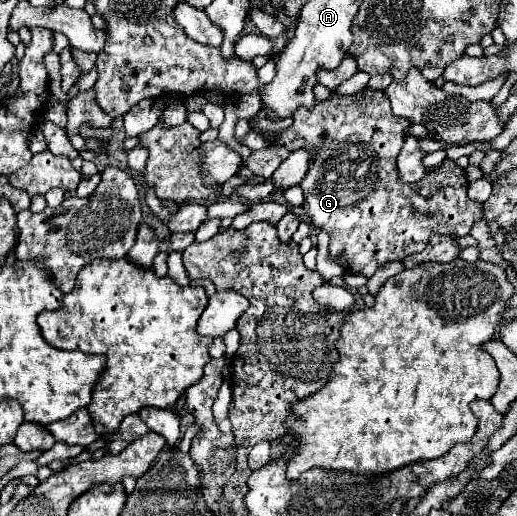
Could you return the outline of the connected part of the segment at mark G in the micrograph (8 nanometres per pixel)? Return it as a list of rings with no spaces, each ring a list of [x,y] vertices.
[[[365,88],[357,94],[351,94],[351,96],[345,96],[345,94],[339,94],[339,92],[331,92],[331,96],[327,100],[317,100],[311,108],[305,108],[305,106],[299,106],[295,112],[293,112],[293,124],[283,130],[281,134],[275,136],[275,142],[285,146],[287,150],[309,150],[313,154],[313,160],[309,164],[309,170],[305,174],[305,178],[301,180],[301,188],[303,188],[303,194],[305,194],[305,202],[303,202],[303,210],[307,212],[307,216],[311,218],[311,222],[315,226],[319,226],[321,230],[327,230],[329,236],[331,236],[331,244],[329,244],[329,256],[339,262],[343,266],[345,272],[351,272],[351,274],[361,274],[365,278],[369,278],[381,264],[385,262],[391,262],[391,260],[403,260],[411,254],[417,254],[421,250],[425,250],[427,242],[429,242],[429,236],[431,234],[457,234],[457,236],[465,236],[469,234],[473,222],[477,222],[481,216],[483,216],[483,204],[477,202],[477,200],[471,200],[467,196],[467,176],[465,176],[465,170],[459,168],[453,160],[445,158],[437,168],[433,168],[431,172],[427,172],[419,182],[415,184],[403,184],[399,180],[399,170],[397,170],[397,154],[405,142],[405,136],[407,136],[407,128],[411,126],[407,122],[407,118],[399,118],[391,112],[391,106],[389,106],[389,98],[385,96],[383,90],[373,90],[373,88]]]

